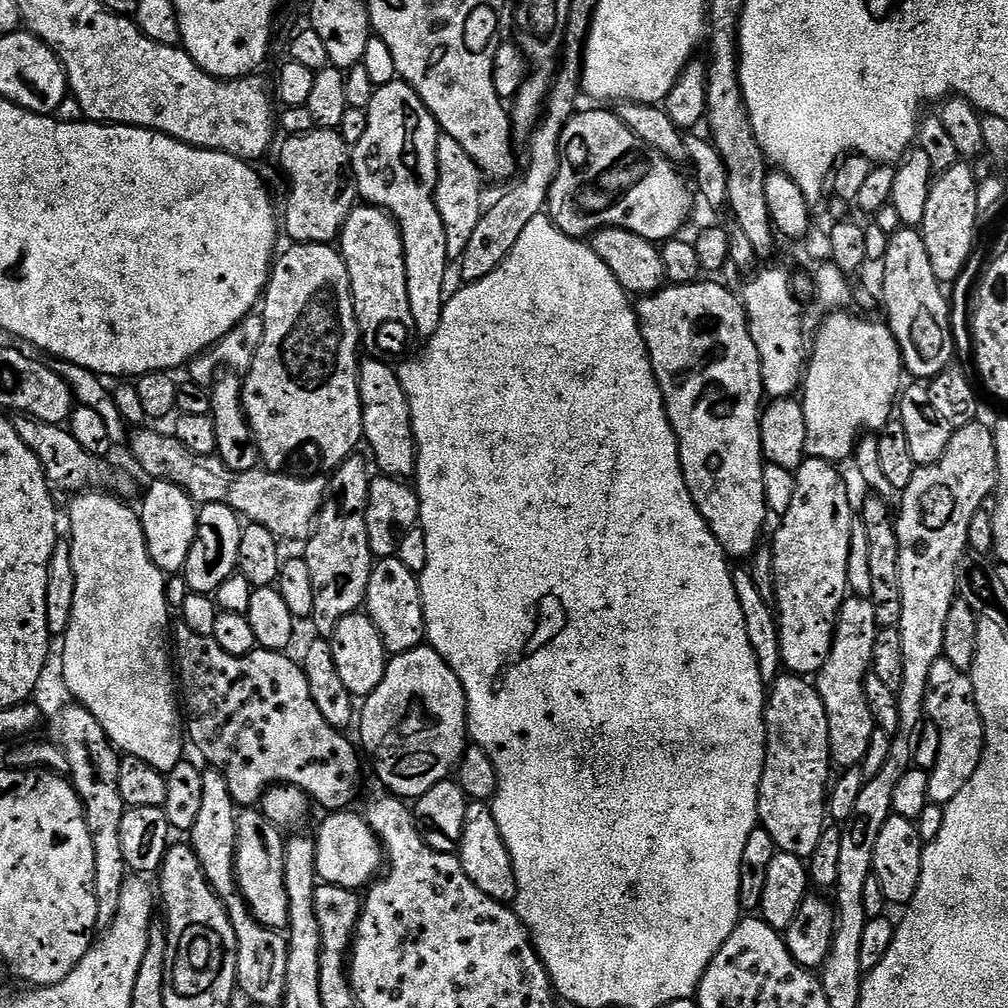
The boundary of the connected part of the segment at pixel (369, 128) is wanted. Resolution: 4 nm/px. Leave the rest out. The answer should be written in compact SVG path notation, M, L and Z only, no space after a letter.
M399 78L391 80L389 84L379 85L366 111L366 134L362 134L362 142L358 142L351 149L350 171L359 199L371 207L384 209L400 228L406 258L412 328L421 338L427 338L436 333L438 322L442 322L446 303L444 279L447 278L450 267L446 250L446 226L442 226L442 214L438 214L435 202L438 182L438 138L442 133L428 107L420 101L420 95Z

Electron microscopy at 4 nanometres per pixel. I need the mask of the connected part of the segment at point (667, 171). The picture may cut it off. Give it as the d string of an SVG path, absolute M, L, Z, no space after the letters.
M583 110L577 111L575 115L572 117L572 119L569 121L569 123L565 126L565 128L561 132L560 136L560 165L558 166L558 172L557 176L553 180L553 184L549 188L548 192L548 199L547 199L547 205L546 205L546 214L548 217L551 218L552 223L556 225L556 228L558 230L562 230L567 236L574 236L577 238L588 238L591 237L593 232L598 231L600 228L625 228L626 230L630 230L634 234L638 234L642 238L646 238L647 240L651 240L653 242L663 242L665 240L671 240L673 237L677 235L676 232L679 230L680 227L684 224L684 219L688 216L688 207L692 204L692 196L690 193L688 193L688 186L690 190L690 184L688 181L688 184L686 181L683 180L682 177L680 177L680 172L675 163L673 161L668 160L666 157L664 157L662 154L658 154L658 150L654 150L653 148L647 147L644 145L641 140L638 139L638 137L635 136L633 132L629 130L628 127L624 125L622 121L620 121L619 118L616 117L615 111L608 110L608 112L583 112Z

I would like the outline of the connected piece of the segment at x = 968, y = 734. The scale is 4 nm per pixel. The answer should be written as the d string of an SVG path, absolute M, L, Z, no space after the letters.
M939 658L934 661L930 666L924 710L927 719L938 726L940 735L938 758L928 772L928 798L933 804L945 806L970 781L983 754L984 723L976 710L971 679L948 660Z

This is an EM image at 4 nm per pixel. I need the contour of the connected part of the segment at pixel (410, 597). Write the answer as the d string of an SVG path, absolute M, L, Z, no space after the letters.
M395 556L377 559L372 565L370 586L366 590L366 614L374 622L384 643L385 652L397 656L425 643L424 611L417 573L406 570Z

